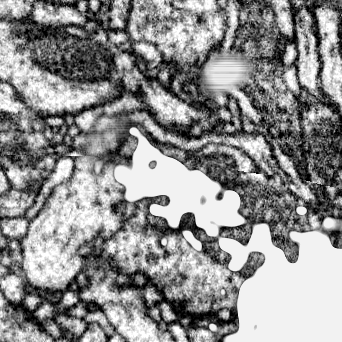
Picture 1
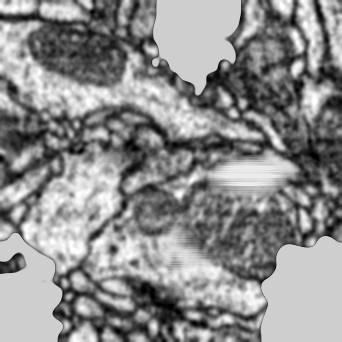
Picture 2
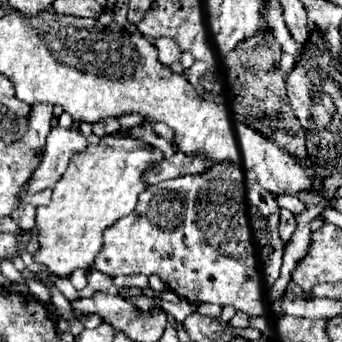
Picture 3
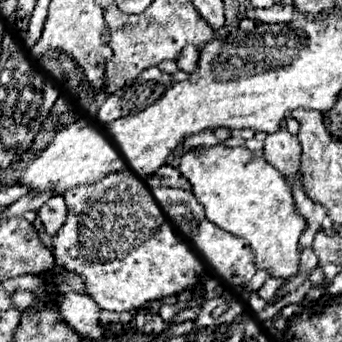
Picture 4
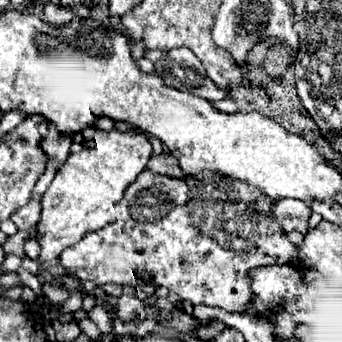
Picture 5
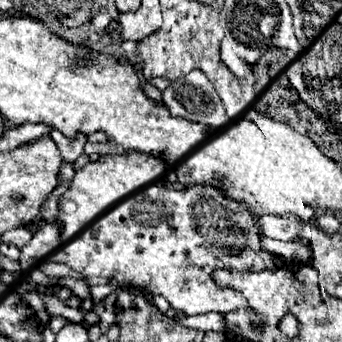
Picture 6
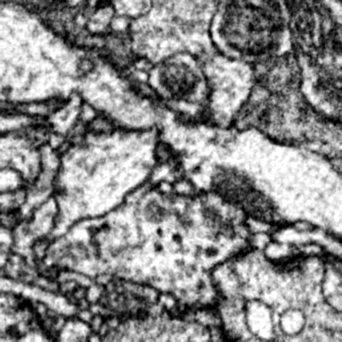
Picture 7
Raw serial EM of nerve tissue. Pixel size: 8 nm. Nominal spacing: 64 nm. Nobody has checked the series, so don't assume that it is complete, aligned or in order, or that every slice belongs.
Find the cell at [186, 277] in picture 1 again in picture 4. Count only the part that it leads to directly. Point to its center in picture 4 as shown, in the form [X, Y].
[140, 238]

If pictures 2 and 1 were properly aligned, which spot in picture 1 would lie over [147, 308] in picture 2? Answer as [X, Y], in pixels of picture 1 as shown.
[154, 309]

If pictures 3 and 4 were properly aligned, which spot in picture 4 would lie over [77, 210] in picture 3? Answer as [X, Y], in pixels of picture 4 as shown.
[269, 221]

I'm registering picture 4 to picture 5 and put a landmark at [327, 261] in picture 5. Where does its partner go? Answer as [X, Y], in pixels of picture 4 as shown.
[24, 260]

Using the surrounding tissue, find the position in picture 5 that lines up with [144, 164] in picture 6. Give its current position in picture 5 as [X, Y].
[131, 137]

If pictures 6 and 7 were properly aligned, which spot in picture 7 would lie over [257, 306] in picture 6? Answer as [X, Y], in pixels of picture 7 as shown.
[261, 304]

